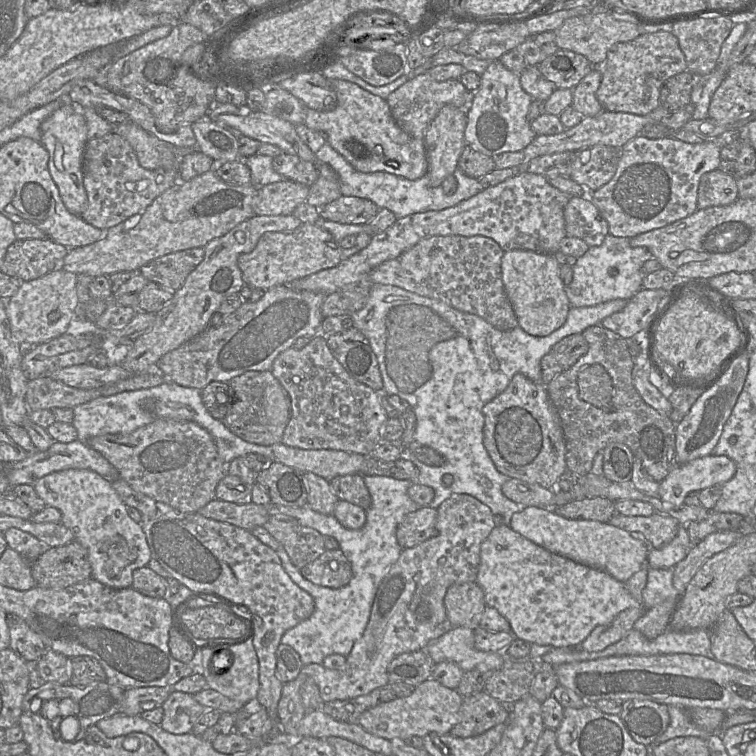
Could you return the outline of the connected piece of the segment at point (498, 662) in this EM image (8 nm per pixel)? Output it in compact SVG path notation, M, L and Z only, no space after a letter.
M453 627L442 636L431 640L422 650L435 664L453 662L463 672L473 669L494 672L505 666L509 660L505 653L477 650L474 646L474 632L466 627Z

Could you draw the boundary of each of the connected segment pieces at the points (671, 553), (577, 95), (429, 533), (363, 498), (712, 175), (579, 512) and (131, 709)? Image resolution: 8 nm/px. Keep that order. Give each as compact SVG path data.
M681 524L676 536L662 548L651 548L648 553L648 566L654 569L673 568L691 550L690 537L685 524Z
M593 67L573 89L571 106L584 117L596 116L604 110L596 97L600 83L601 67Z
M419 507L408 513L396 530L397 541L402 549L415 547L436 536L437 516L437 509L430 507Z
M360 473L337 476L329 481L333 493L345 500L367 510L372 502L371 495Z
M719 169L706 172L699 181L697 208L726 206L738 199L737 178Z
M605 497L571 501L553 510L568 519L595 520L604 523L608 523L618 513L614 501Z
M140 687L125 689L121 714L140 715L142 710L161 706L172 691L172 687Z

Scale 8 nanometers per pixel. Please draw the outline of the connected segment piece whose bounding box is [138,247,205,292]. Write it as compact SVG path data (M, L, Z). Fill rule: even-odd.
M203 247L170 253L148 262L138 273L149 282L175 292L183 285L189 273L201 263L204 254Z

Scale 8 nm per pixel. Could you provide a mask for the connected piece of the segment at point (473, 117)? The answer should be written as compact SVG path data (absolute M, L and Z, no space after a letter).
M491 61L480 77L481 85L472 93L466 109L465 143L493 158L505 152L523 151L537 136L528 120L533 99L523 90L519 75L500 61Z

